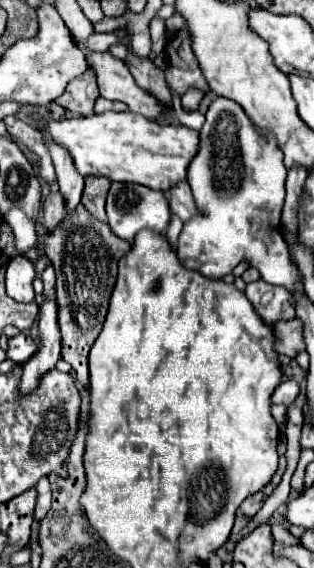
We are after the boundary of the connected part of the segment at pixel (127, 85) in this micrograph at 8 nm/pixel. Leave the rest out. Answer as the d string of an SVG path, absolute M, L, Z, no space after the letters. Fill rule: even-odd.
M90 52L86 54L86 62L96 72L102 98L120 100L134 114L152 120L162 114L162 106L158 106L150 94L144 94L144 90L138 90L128 66L122 60L114 58L110 52Z

